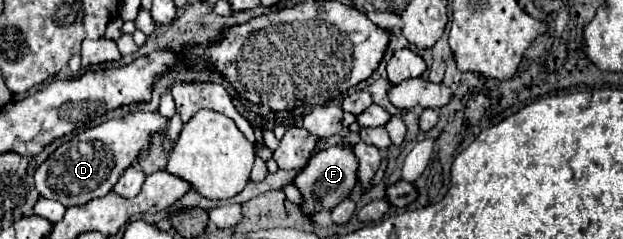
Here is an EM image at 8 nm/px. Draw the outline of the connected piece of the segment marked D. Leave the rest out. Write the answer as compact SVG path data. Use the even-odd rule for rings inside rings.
M135 112L121 120L109 120L77 134L71 142L61 144L35 172L35 186L43 198L61 202L63 206L81 206L87 200L105 196L113 190L119 172L137 160L143 148L149 148L149 134L165 134L167 120L159 112Z

